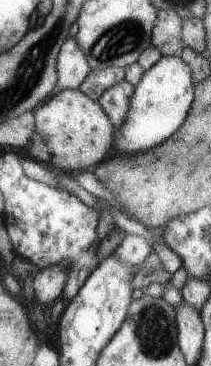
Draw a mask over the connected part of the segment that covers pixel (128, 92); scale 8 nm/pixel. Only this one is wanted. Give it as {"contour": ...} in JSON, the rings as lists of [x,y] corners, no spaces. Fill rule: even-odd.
{"contour":[[[122,80],[112,88],[105,90],[104,94],[97,99],[112,120],[114,133],[120,126],[124,126],[129,118],[129,109],[131,108],[135,88],[136,86],[128,81]]]}

